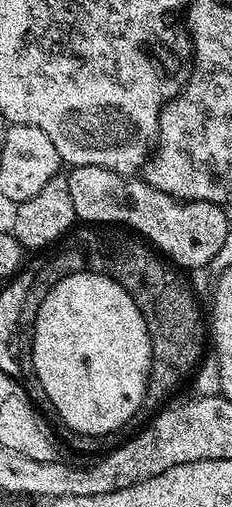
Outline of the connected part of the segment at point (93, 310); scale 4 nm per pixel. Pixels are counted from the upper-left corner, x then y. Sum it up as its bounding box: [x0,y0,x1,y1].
[31,270,151,437]

